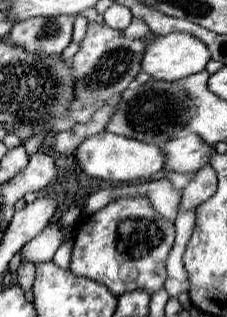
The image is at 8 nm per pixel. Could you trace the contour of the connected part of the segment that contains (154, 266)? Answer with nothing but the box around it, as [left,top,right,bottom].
[71,198,175,296]

